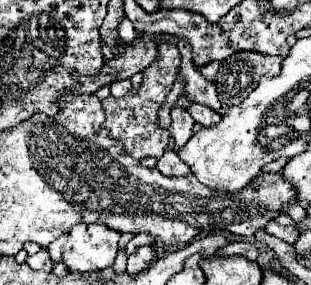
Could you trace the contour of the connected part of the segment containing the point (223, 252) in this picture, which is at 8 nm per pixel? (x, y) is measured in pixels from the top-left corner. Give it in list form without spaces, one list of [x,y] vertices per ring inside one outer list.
[[[230,242],[224,248],[216,250],[214,256],[242,256],[246,260],[256,260],[258,258],[258,248],[250,242]]]

